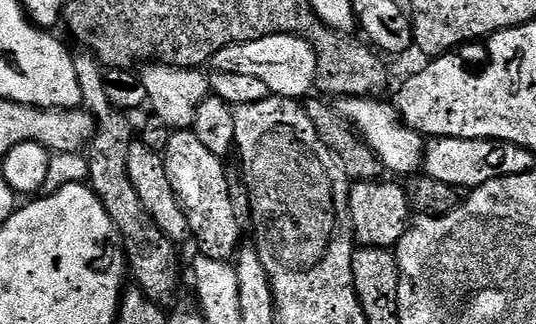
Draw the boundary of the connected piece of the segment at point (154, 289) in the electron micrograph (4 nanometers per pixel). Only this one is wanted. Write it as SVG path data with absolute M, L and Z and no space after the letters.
M87 51L77 52L74 55L73 65L75 66L77 81L80 83L81 108L95 118L95 135L88 145L87 154L90 175L89 186L97 194L105 211L112 218L113 224L116 225L122 235L122 245L126 251L128 269L133 279L135 277L137 281L135 284L150 300L159 305L167 305L166 303L173 299L180 283L180 273L177 267L178 255L176 253L178 249L160 227L152 221L152 217L149 217L148 211L144 209L140 197L136 194L136 189L132 186L131 178L128 177L128 151L134 142L132 129L127 121L129 118L123 112L115 110L111 102L108 101L108 95L104 90L105 70L94 55Z

